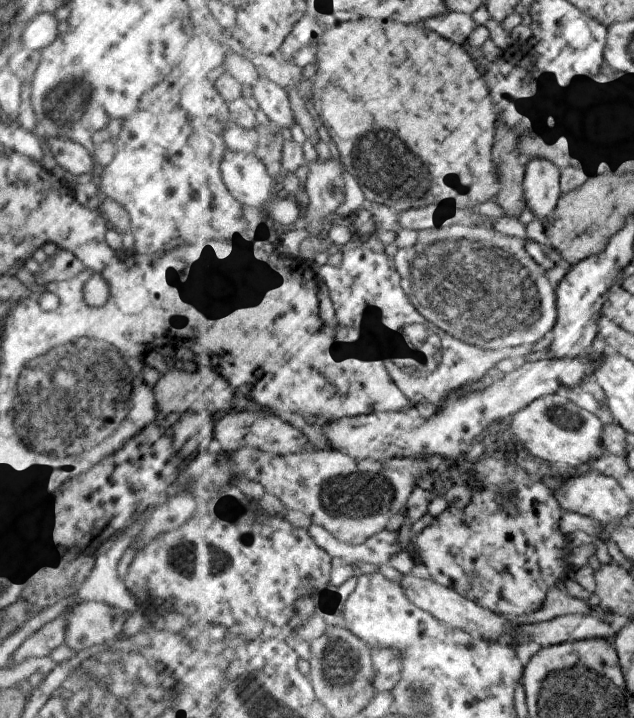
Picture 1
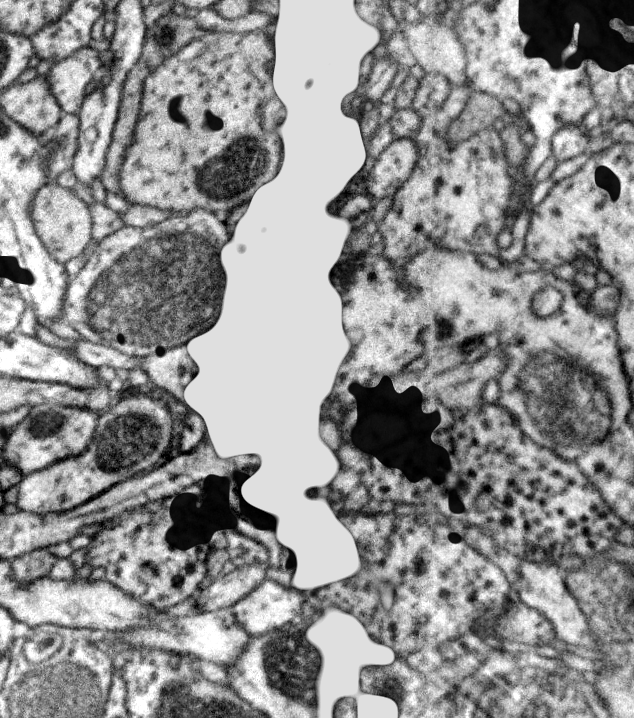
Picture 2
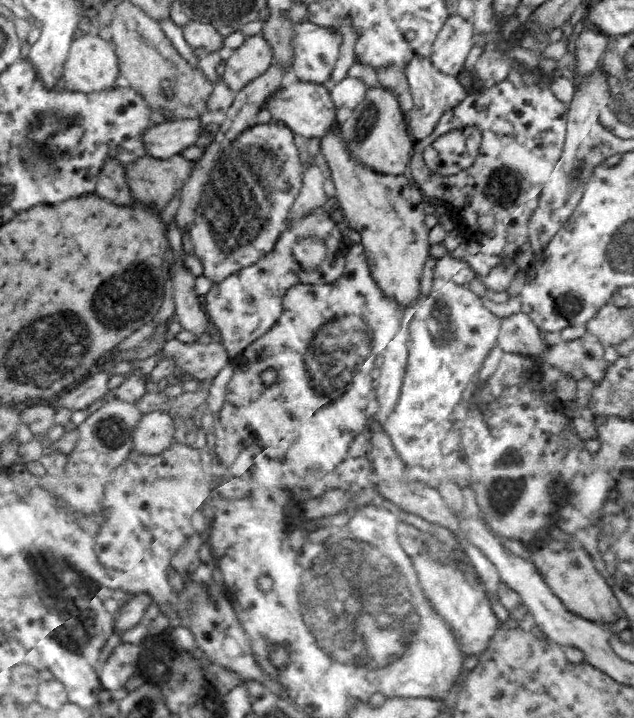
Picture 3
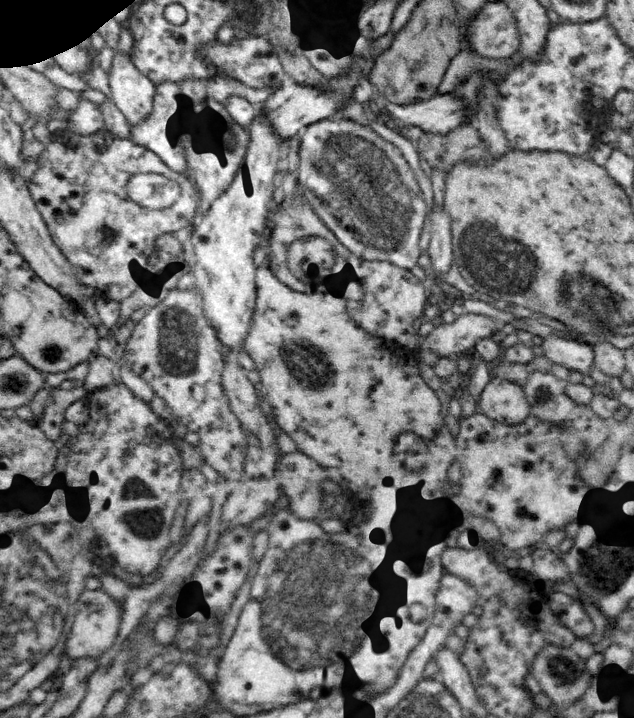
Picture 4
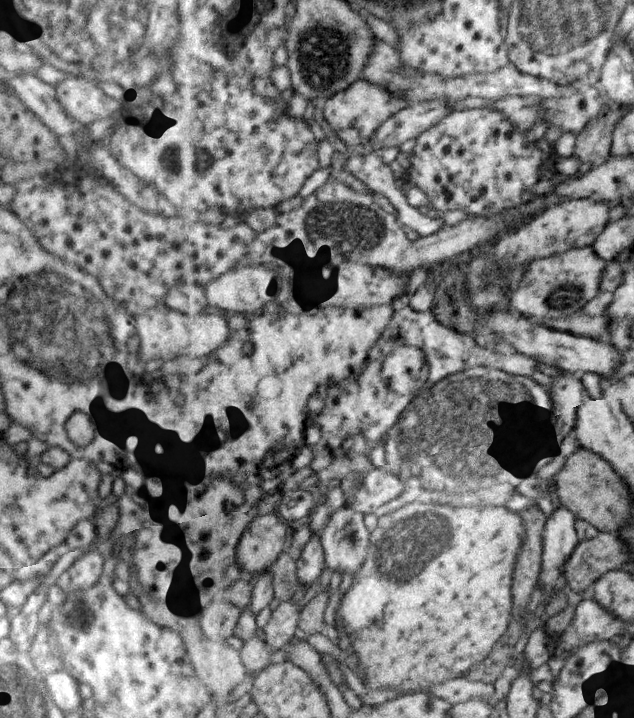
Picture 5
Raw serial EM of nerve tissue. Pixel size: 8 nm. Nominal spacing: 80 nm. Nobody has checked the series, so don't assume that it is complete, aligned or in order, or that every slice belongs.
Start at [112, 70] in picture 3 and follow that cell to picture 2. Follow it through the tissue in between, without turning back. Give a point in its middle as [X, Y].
[31, 104]

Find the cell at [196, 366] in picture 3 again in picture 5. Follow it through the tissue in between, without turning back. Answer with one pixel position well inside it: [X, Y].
[345, 538]

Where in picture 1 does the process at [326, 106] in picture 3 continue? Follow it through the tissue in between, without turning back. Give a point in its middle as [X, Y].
[580, 295]

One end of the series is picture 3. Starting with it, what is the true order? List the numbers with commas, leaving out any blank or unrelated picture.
3, 4, 1, 5, 2

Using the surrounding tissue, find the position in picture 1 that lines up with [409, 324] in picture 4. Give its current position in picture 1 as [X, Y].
[336, 263]

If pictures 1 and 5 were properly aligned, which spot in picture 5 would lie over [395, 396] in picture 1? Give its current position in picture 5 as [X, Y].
[383, 324]

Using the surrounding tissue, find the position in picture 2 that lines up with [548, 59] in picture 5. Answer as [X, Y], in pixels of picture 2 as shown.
[69, 658]

